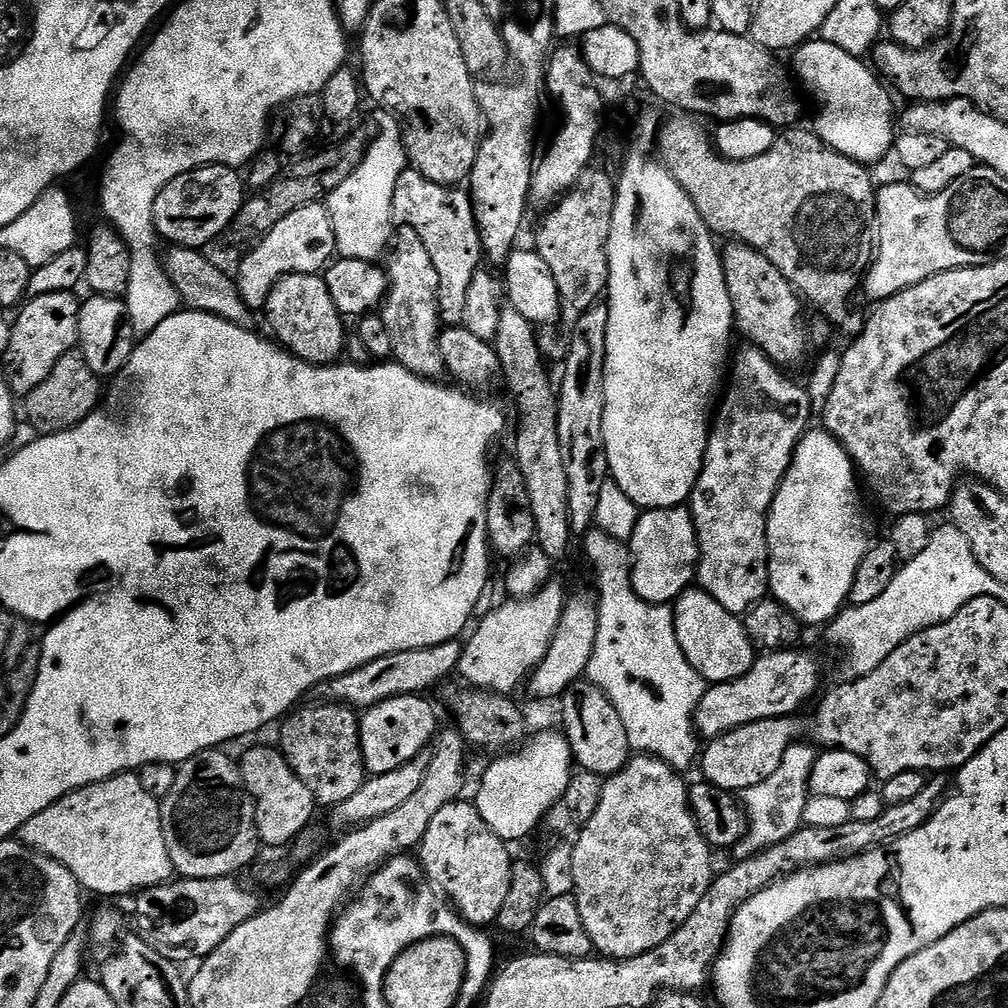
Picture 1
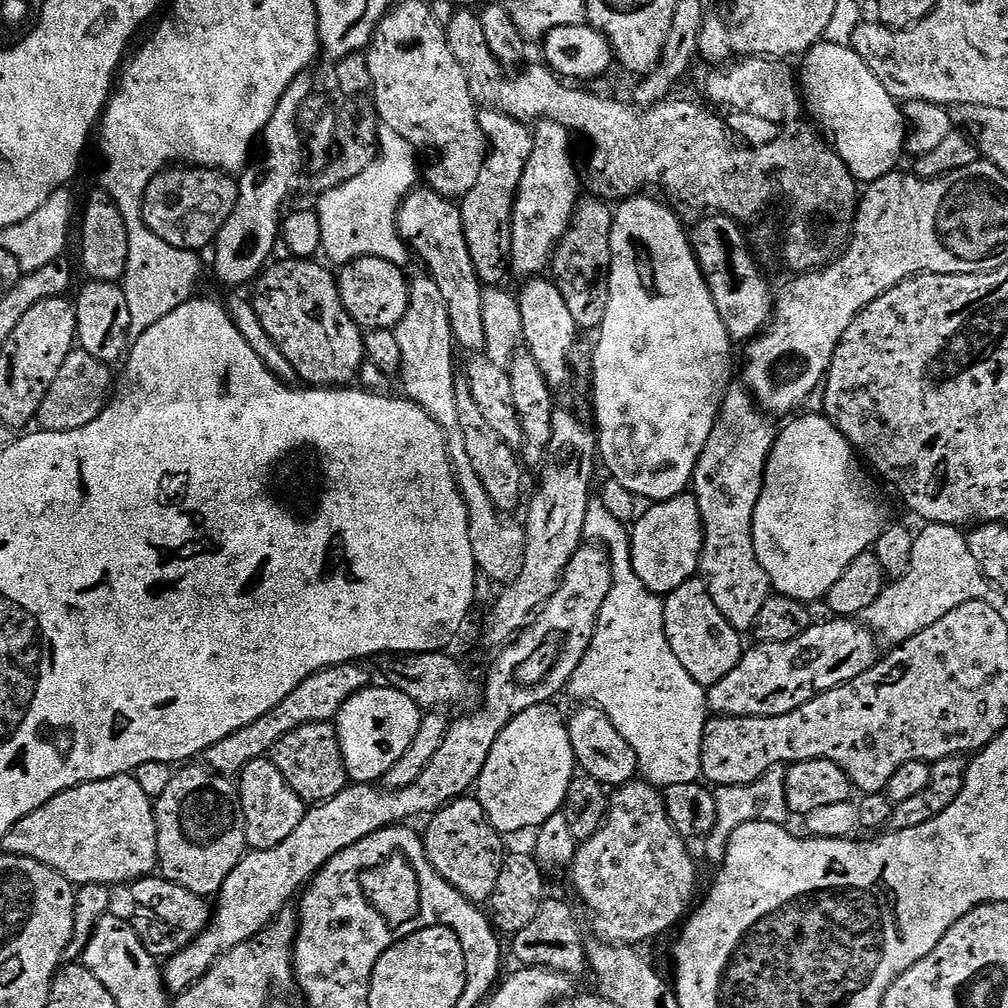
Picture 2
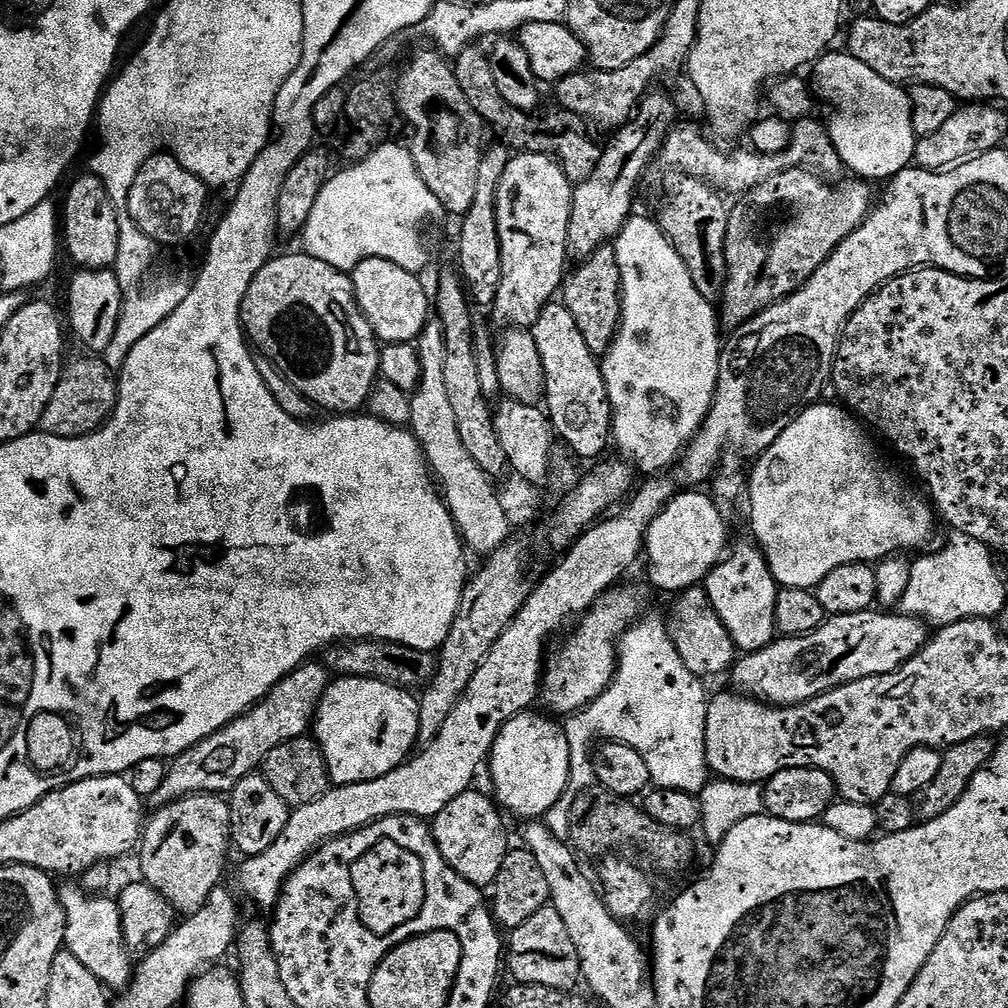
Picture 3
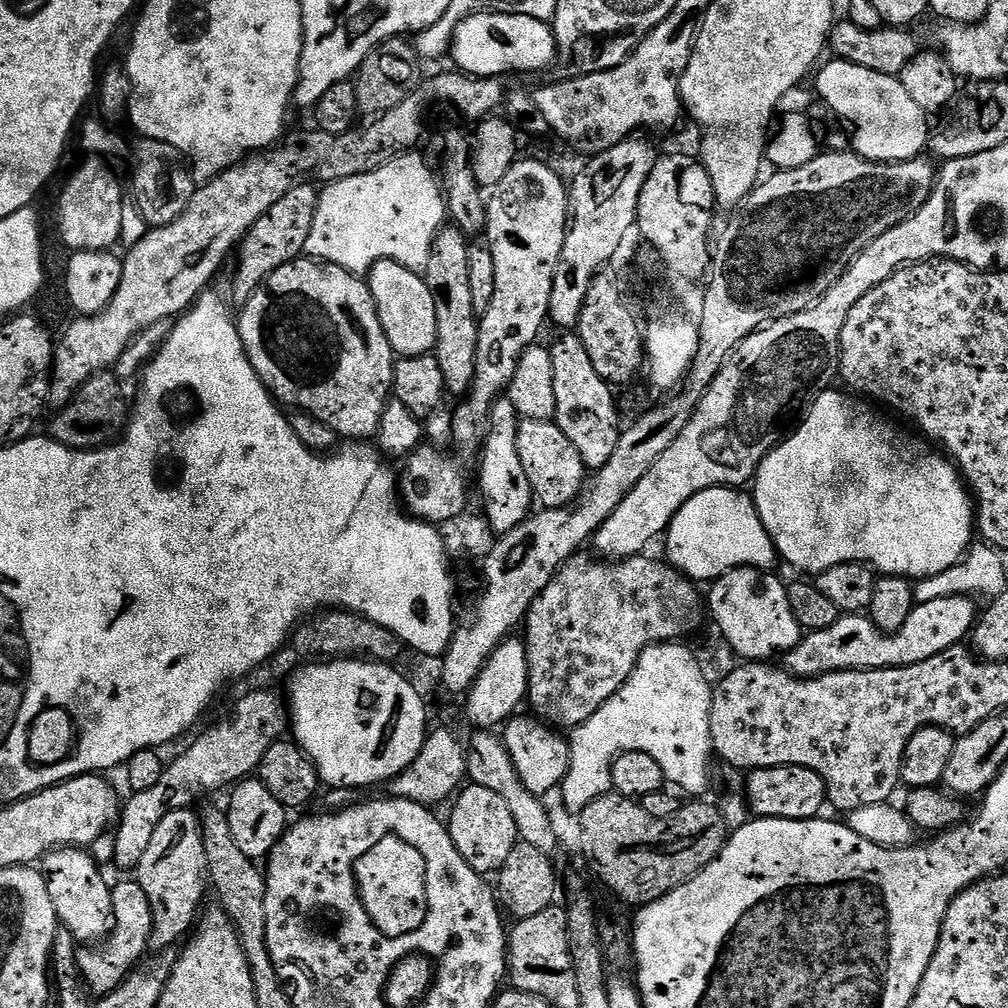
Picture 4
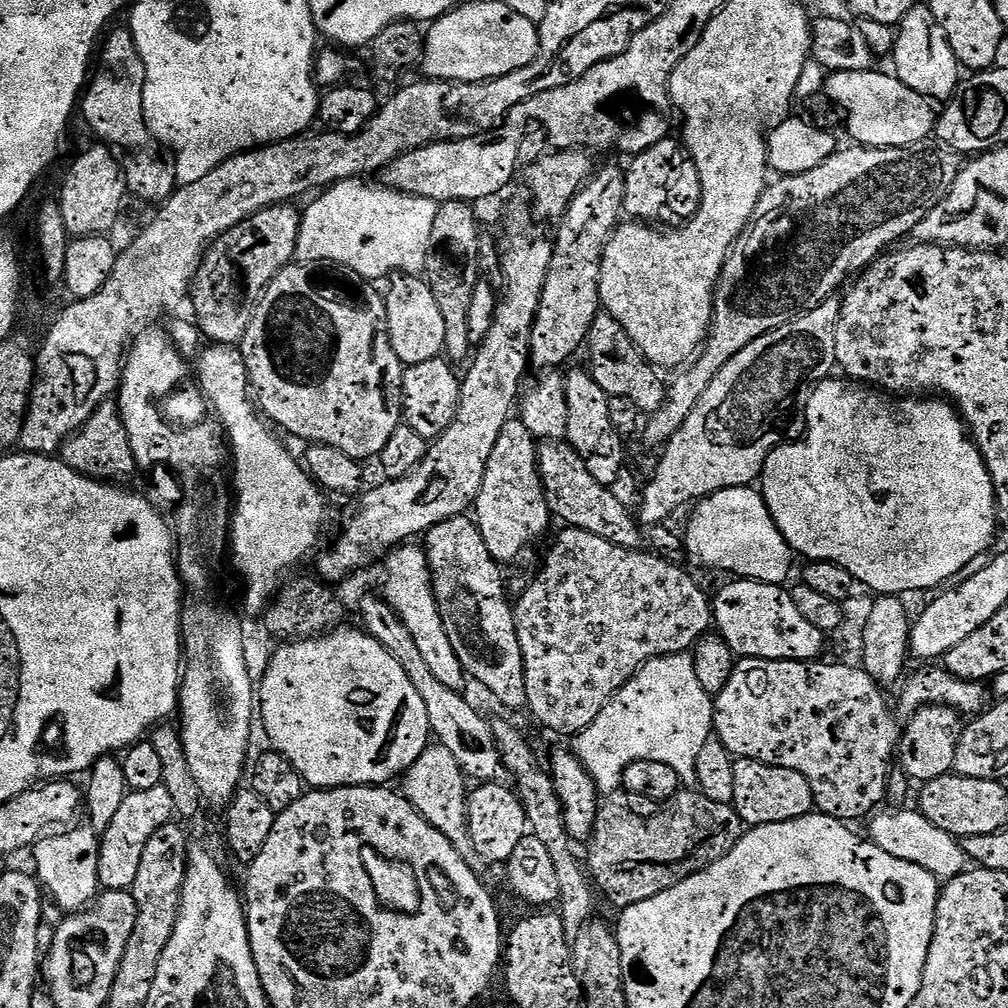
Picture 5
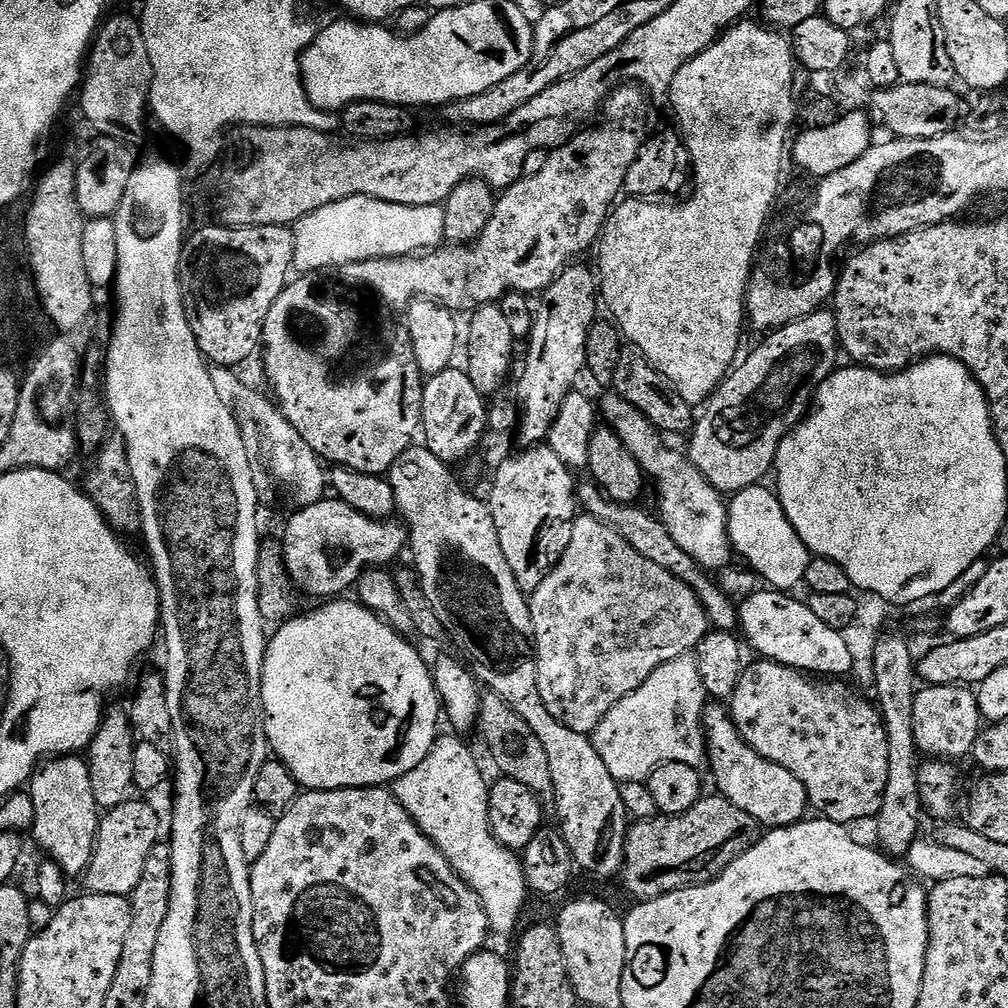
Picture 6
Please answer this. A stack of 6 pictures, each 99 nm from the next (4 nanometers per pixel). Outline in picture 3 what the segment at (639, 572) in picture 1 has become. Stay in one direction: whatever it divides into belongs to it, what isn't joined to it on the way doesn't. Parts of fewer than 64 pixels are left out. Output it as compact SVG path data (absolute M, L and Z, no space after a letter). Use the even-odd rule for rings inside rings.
M680 490L672 497L672 501L654 518L648 527L646 537L646 560L648 556L648 576L656 588L664 592L679 594L688 588L703 583L709 573L720 563L727 551L728 528L723 514L714 504L715 499L700 490Z

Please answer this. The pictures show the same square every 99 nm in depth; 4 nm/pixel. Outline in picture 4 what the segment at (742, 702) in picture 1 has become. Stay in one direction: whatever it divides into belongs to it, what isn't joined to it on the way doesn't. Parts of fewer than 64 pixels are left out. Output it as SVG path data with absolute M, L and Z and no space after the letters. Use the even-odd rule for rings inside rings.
M967 596L934 598L934 602L916 604L897 632L883 633L867 615L844 614L834 626L807 633L798 646L783 657L782 664L793 676L825 676L831 672L868 672L871 668L905 668L926 658L955 648L971 633L977 619L977 601Z

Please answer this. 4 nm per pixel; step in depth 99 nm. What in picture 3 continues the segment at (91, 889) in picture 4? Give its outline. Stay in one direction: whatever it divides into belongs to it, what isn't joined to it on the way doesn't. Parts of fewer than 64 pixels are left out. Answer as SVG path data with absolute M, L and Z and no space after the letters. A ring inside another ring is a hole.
M76 882L61 883L58 891L68 926L64 935L66 951L74 954L74 958L78 958L78 962L82 962L82 966L86 966L94 978L101 980L105 988L127 988L132 983L134 959L124 937L124 919L120 916L119 903L113 897L111 900L108 894L91 895Z

